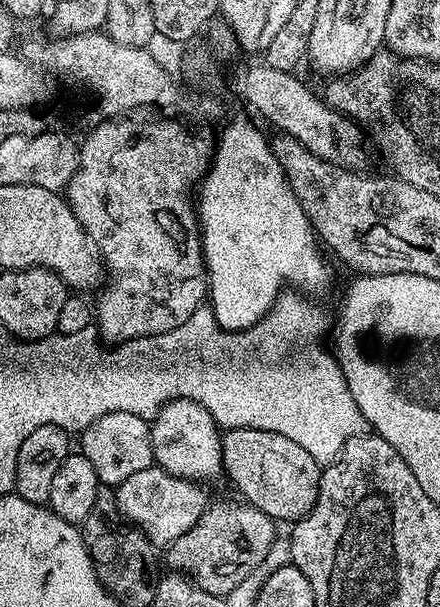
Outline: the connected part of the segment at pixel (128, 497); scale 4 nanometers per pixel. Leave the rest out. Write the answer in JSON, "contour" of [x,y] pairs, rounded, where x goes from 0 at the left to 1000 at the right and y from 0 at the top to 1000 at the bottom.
{"contour":[[[355,766],[316,773],[316,779],[266,797],[266,842],[286,863],[323,875],[341,895],[382,898],[416,885],[416,878],[425,878],[425,871],[434,871],[464,845],[470,820],[457,802],[464,801],[434,789],[400,789]]]}

